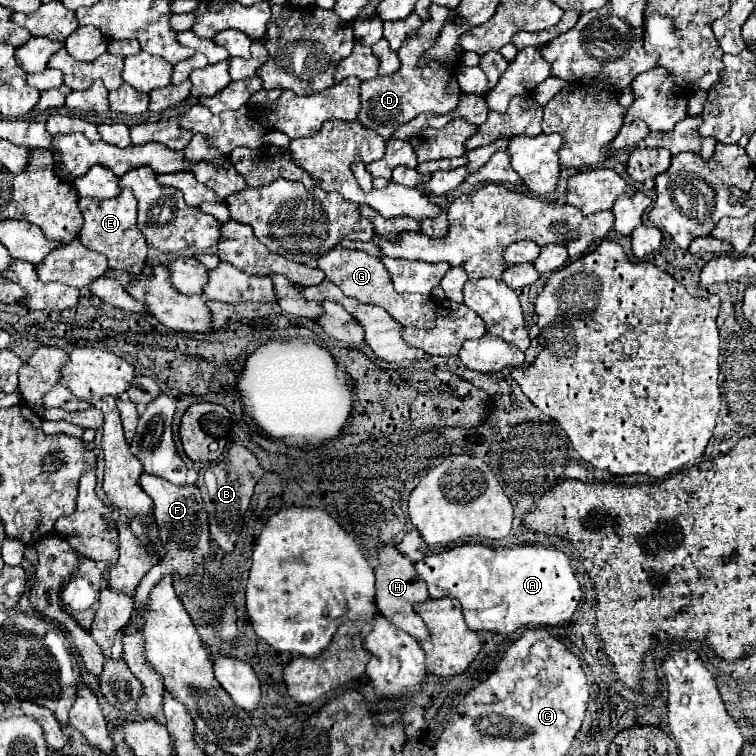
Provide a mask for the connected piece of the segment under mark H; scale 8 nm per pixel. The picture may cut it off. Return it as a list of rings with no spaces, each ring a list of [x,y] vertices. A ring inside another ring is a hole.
[[[387,544],[379,550],[377,554],[379,566],[375,568],[375,576],[377,576],[377,608],[385,614],[385,618],[389,618],[397,628],[405,630],[407,634],[411,634],[415,640],[425,640],[427,638],[427,626],[425,622],[417,616],[417,612],[413,610],[415,602],[425,602],[429,598],[427,594],[427,586],[425,582],[415,574],[415,566],[409,558],[405,558],[395,546]]]

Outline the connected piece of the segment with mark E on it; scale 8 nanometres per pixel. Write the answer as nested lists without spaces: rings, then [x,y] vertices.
[[[123,190],[117,198],[111,200],[97,200],[97,198],[81,198],[79,210],[83,214],[83,228],[81,228],[81,244],[93,252],[101,252],[109,260],[109,268],[113,270],[127,270],[129,274],[137,276],[147,258],[147,242],[137,228],[137,206],[135,196],[131,190]]]

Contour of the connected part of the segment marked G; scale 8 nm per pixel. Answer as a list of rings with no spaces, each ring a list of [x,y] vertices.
[[[335,246],[327,254],[323,254],[317,260],[317,266],[327,274],[331,282],[335,282],[345,296],[351,296],[363,304],[375,304],[385,308],[401,326],[415,326],[415,328],[433,328],[435,326],[435,312],[437,312],[437,302],[429,296],[421,294],[399,294],[393,288],[393,282],[379,258],[369,256],[363,250],[349,250],[343,246]]]

